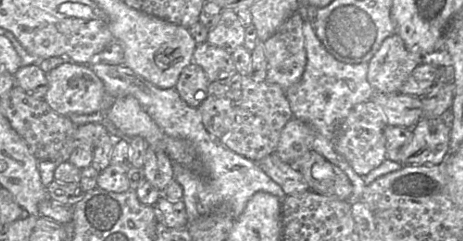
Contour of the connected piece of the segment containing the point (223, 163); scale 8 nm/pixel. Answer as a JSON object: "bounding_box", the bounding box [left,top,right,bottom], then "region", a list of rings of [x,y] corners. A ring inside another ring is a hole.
{"bounding_box":[69,62,286,222],"region":[[[93,62],[88,64],[92,71],[101,79],[105,88],[105,95],[101,103],[100,111],[93,114],[71,114],[69,118],[74,124],[84,125],[87,123],[101,123],[108,131],[109,135],[117,138],[125,138],[120,131],[107,120],[106,112],[112,106],[116,98],[132,96],[136,98],[143,109],[149,114],[149,116],[155,121],[159,128],[168,136],[174,138],[180,138],[188,141],[199,159],[199,168],[187,168],[181,165],[174,164],[174,180],[176,180],[183,189],[182,201],[185,204],[188,222],[194,221],[197,218],[209,214],[212,210],[215,210],[220,205],[228,205],[232,211],[235,219],[238,218],[244,211],[248,201],[257,192],[267,192],[276,196],[281,203],[286,198],[286,194],[283,189],[274,182],[260,167],[259,165],[243,156],[240,156],[226,146],[223,146],[216,137],[213,137],[206,130],[201,113],[198,108],[189,106],[178,94],[176,88],[161,89],[152,83],[146,81],[141,76],[136,74],[129,67],[123,65],[109,65],[102,62]]]}

